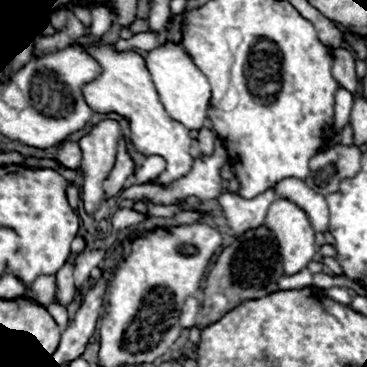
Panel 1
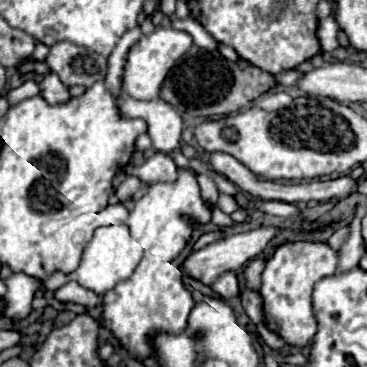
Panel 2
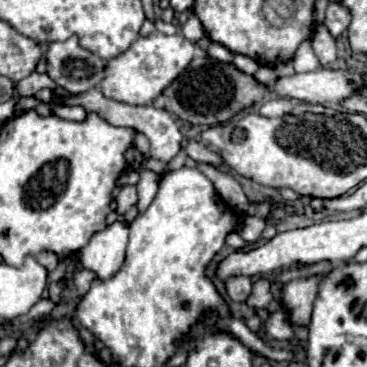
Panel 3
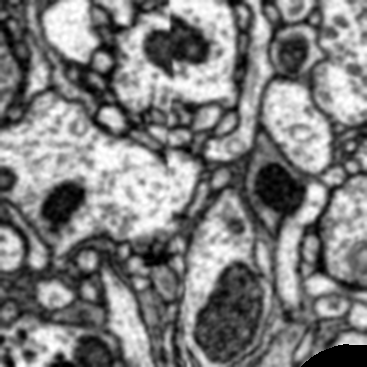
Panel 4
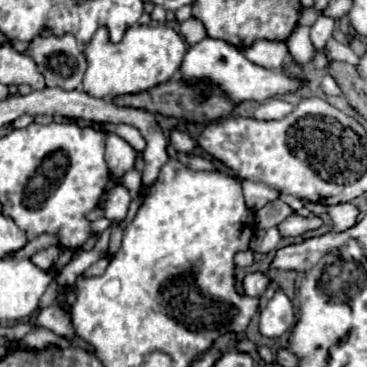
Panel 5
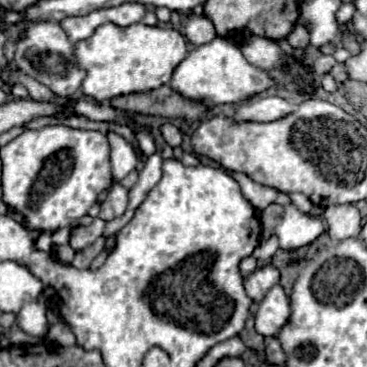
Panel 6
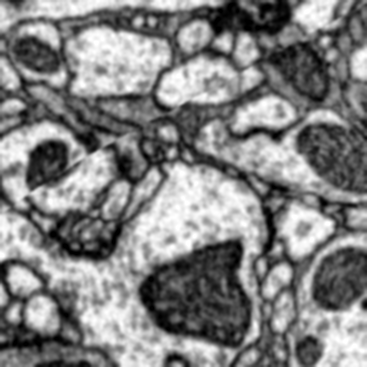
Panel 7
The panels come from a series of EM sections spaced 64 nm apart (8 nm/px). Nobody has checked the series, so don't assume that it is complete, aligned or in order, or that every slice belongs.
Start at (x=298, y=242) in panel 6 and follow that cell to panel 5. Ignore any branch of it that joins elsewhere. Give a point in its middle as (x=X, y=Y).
(x=293, y=226)

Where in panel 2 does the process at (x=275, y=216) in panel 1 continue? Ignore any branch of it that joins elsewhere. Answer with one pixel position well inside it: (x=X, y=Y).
(x=148, y=62)

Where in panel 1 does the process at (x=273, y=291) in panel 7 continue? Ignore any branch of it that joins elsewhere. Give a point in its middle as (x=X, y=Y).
(x=68, y=156)

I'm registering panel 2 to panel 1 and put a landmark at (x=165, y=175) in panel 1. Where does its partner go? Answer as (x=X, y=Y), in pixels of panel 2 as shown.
(x=183, y=197)

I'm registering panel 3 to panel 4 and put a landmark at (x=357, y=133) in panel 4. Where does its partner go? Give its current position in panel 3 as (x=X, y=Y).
(x=154, y=7)

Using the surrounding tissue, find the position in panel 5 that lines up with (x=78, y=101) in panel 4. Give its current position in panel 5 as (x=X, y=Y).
(x=85, y=285)

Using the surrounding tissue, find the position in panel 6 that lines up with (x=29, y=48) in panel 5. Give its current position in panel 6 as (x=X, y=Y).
(x=25, y=51)

